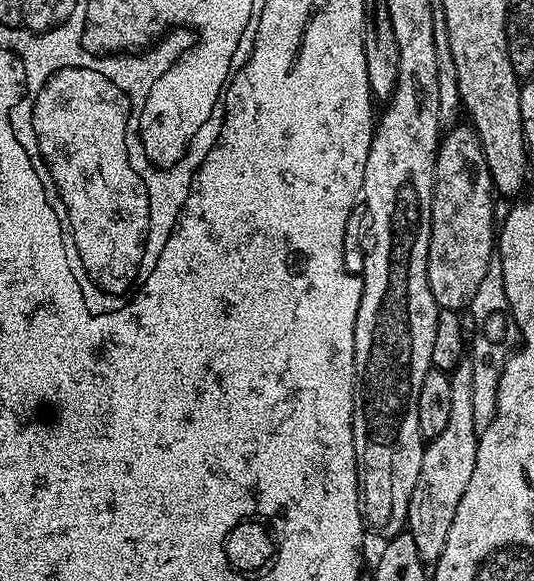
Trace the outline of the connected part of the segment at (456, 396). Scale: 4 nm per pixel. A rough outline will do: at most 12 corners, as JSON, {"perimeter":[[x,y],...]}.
{"perimeter":[[472,359],[449,372],[451,414],[428,441],[407,531],[419,558],[447,546],[475,470]]}

